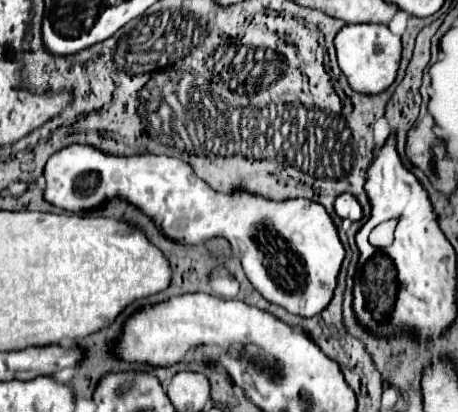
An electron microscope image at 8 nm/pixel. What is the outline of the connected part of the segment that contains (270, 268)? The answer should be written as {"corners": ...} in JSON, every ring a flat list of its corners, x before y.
{"corners":[[69,145,57,151,49,157,45,165,45,199,61,207,65,211,89,211,97,209,99,203,105,203,107,199,115,199,115,195,123,195,129,203,143,209,151,219,155,219,155,225,167,235,169,239,175,239,177,243,201,243,215,237,223,237,229,241,233,251,239,253,241,265,245,269,247,279,253,283,253,287,271,303,283,305,289,313,301,315,301,317,313,317,333,297,333,289,337,285,337,275,345,257,345,249,339,241,337,227,333,225,331,217,327,215,325,207,321,203,315,203,311,199,283,199,273,201,259,193,251,193,245,187,237,187,229,193,213,191,203,179,199,179,189,163,177,157,167,155,153,155,153,153,139,153,131,157,117,157,109,155,93,145]]}

